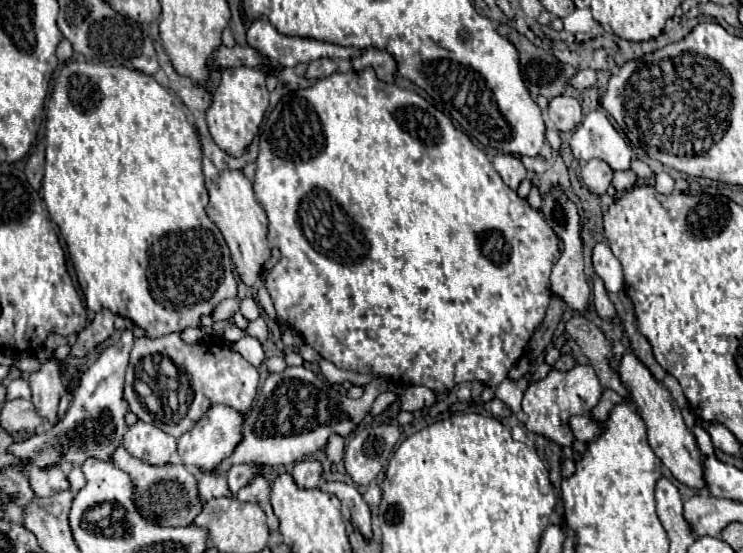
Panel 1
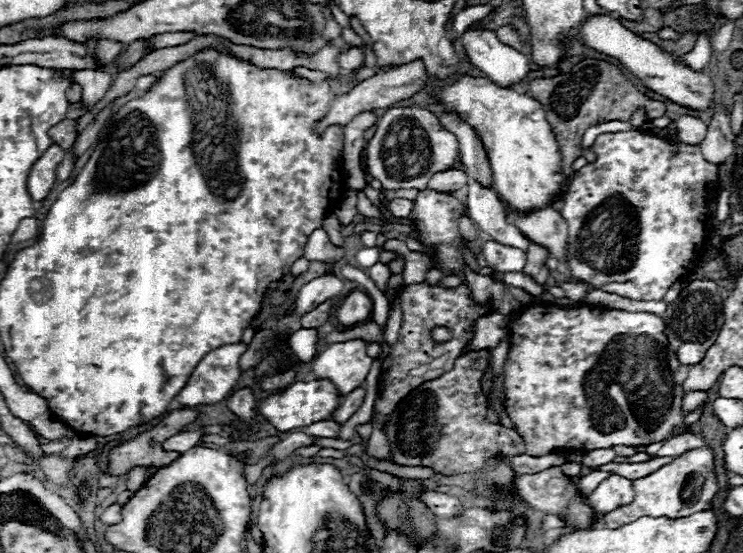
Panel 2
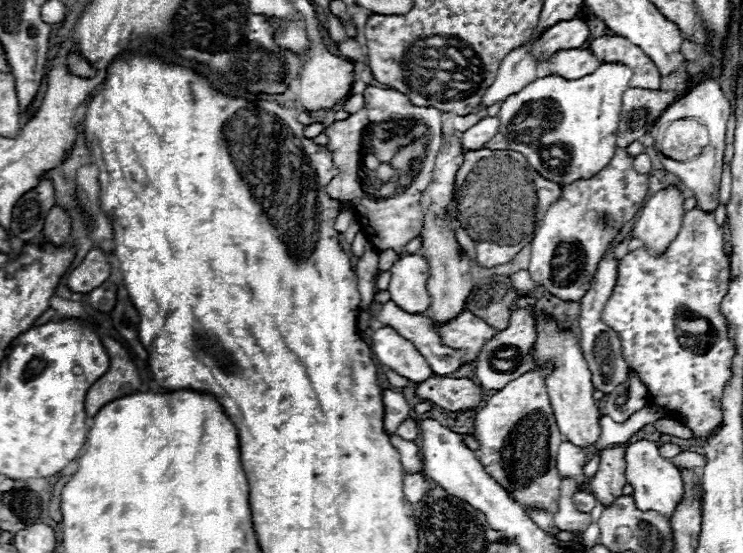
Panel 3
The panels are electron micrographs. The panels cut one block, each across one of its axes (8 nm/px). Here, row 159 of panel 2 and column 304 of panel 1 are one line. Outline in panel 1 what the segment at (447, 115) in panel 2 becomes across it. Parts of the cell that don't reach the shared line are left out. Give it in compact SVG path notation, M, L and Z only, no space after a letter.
M306 458L296 462L292 476L300 488L316 488L322 478L322 464L316 458Z

